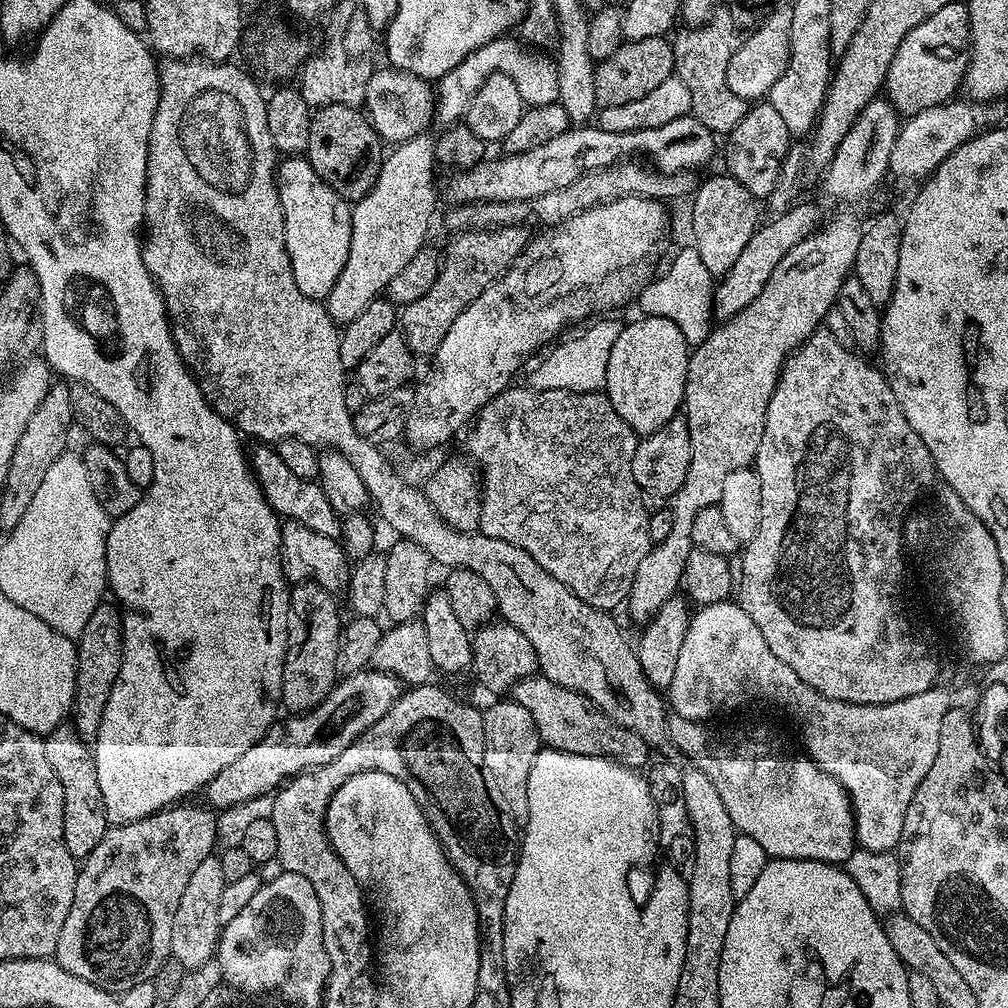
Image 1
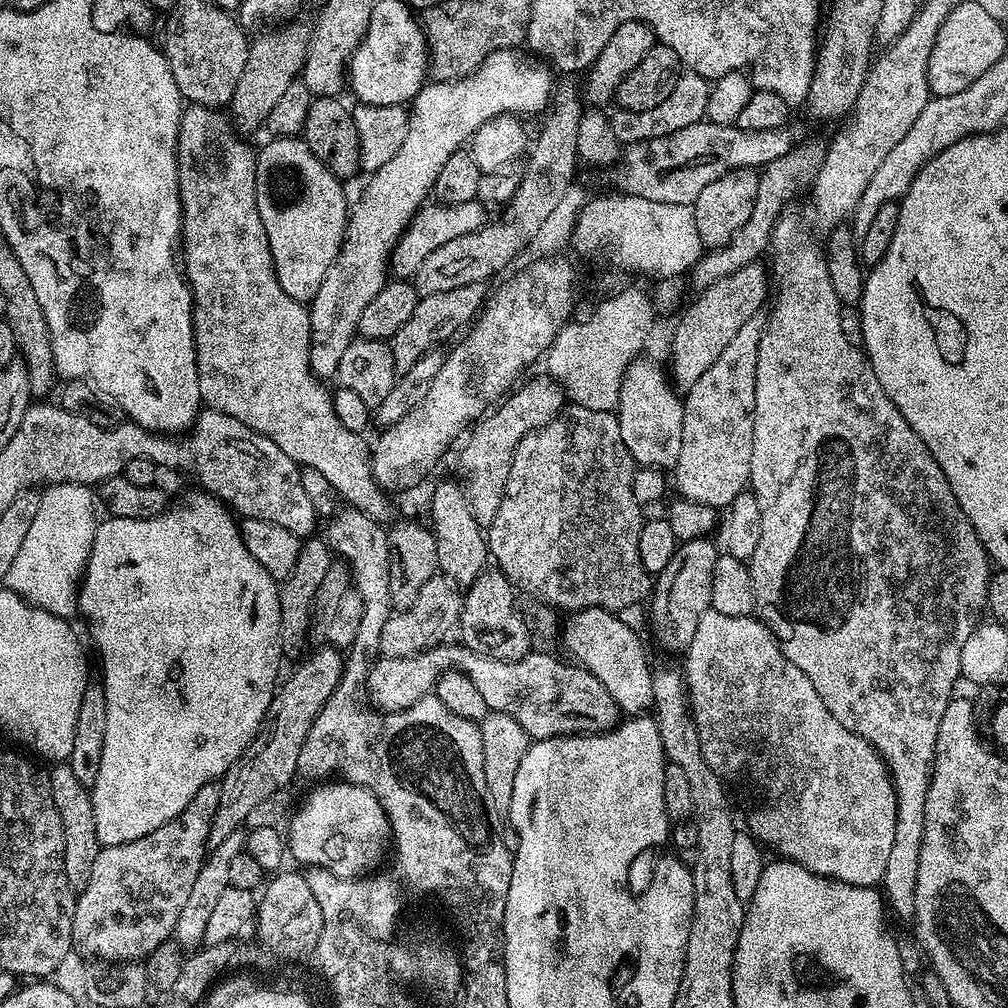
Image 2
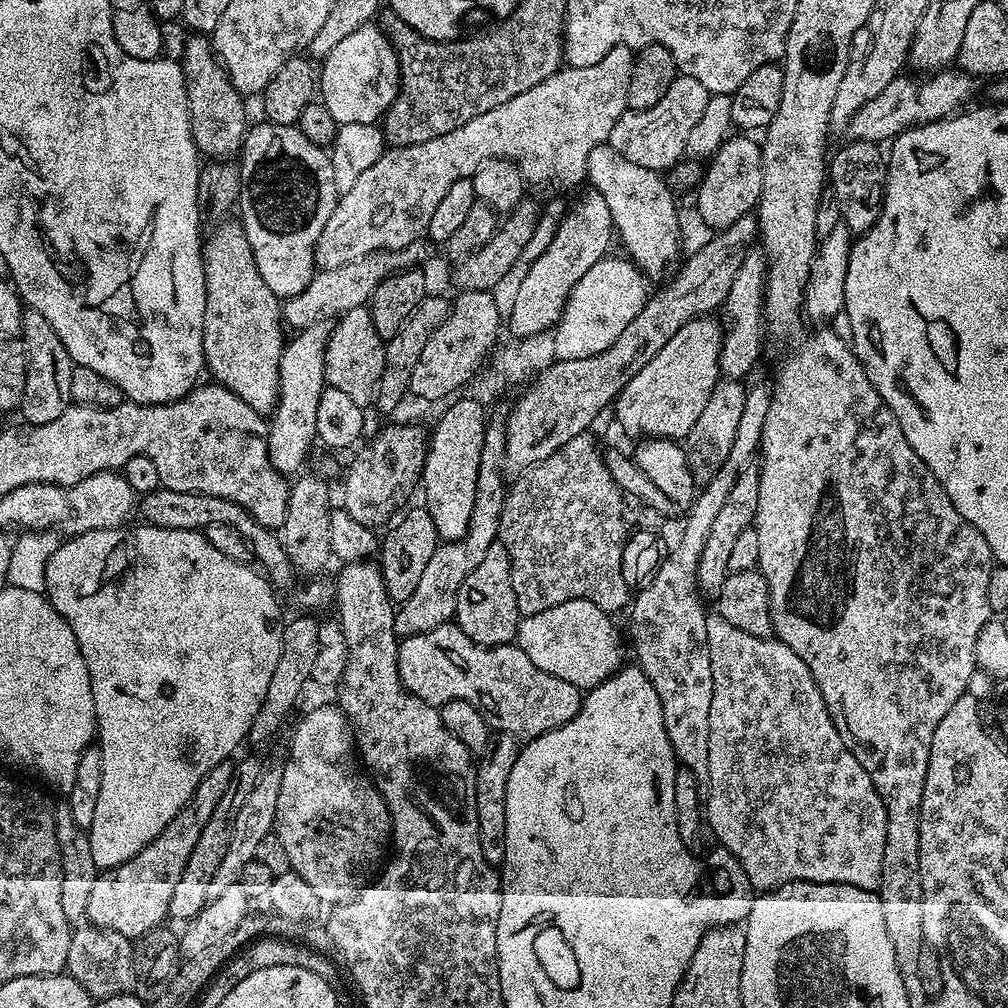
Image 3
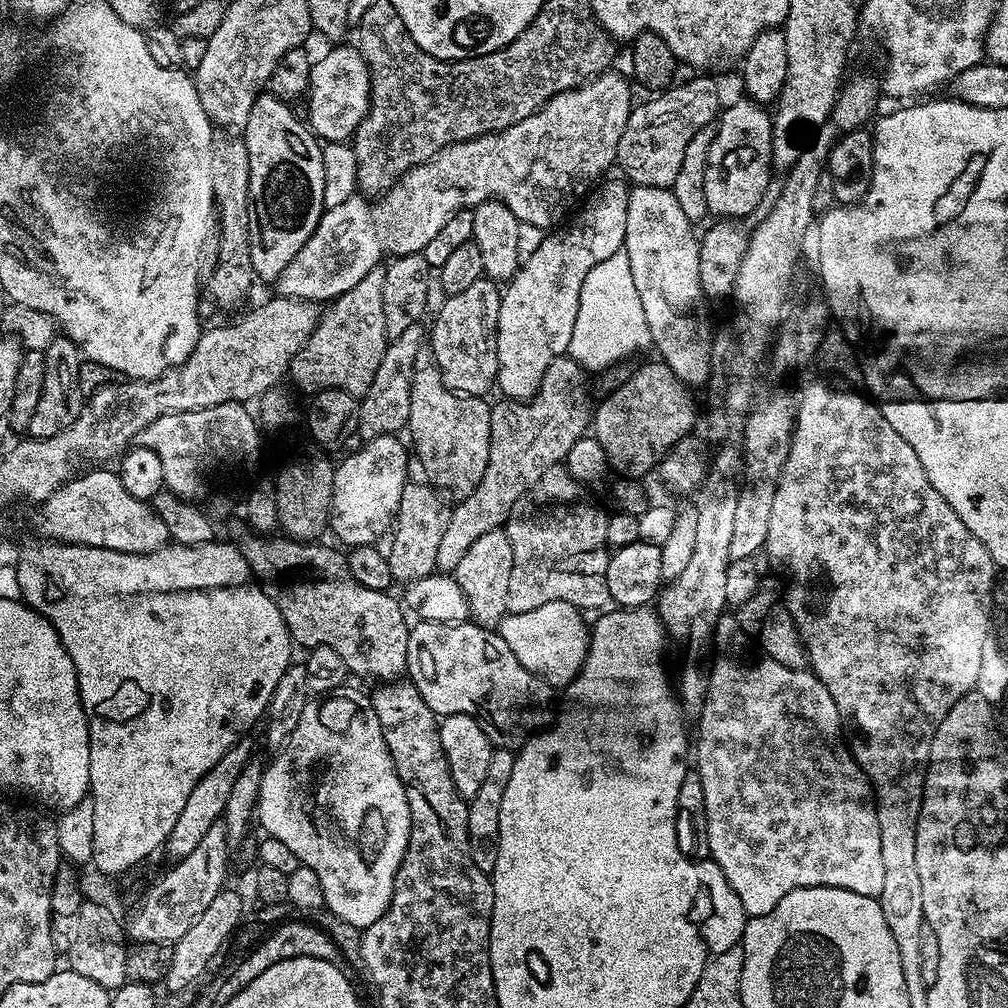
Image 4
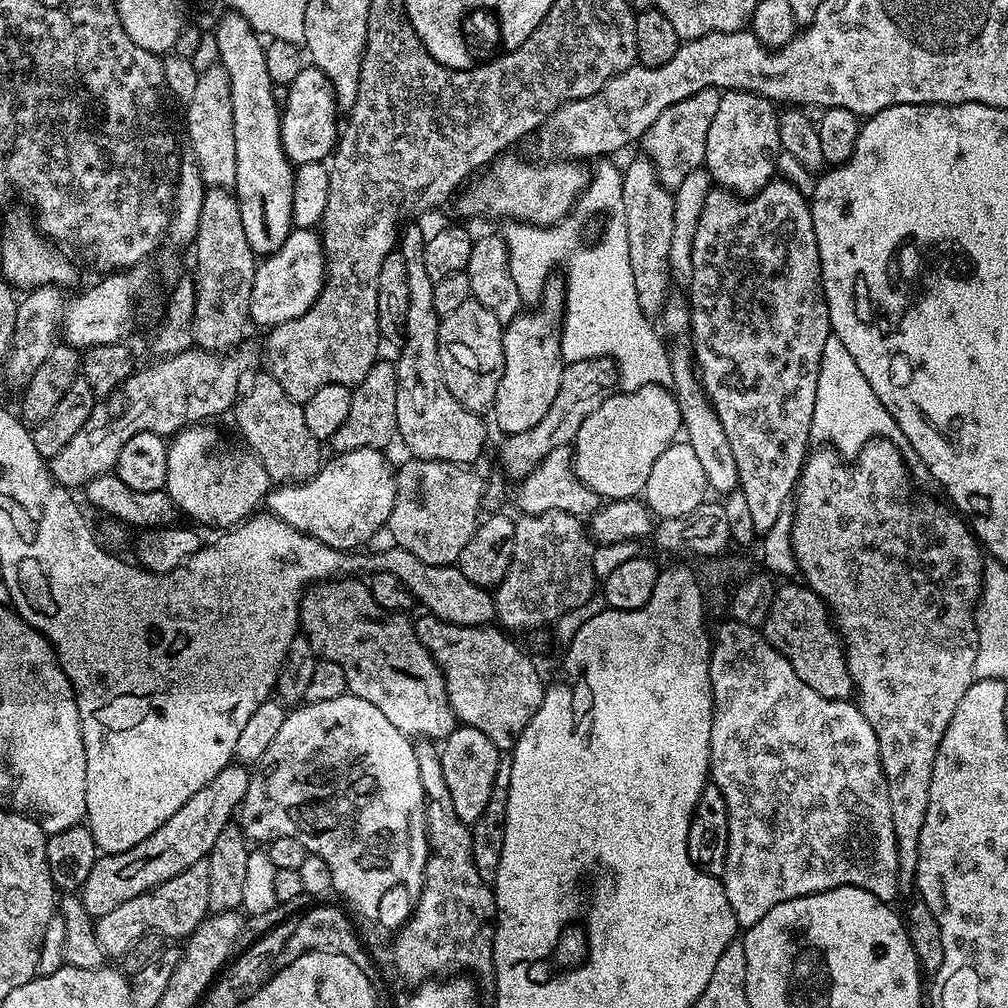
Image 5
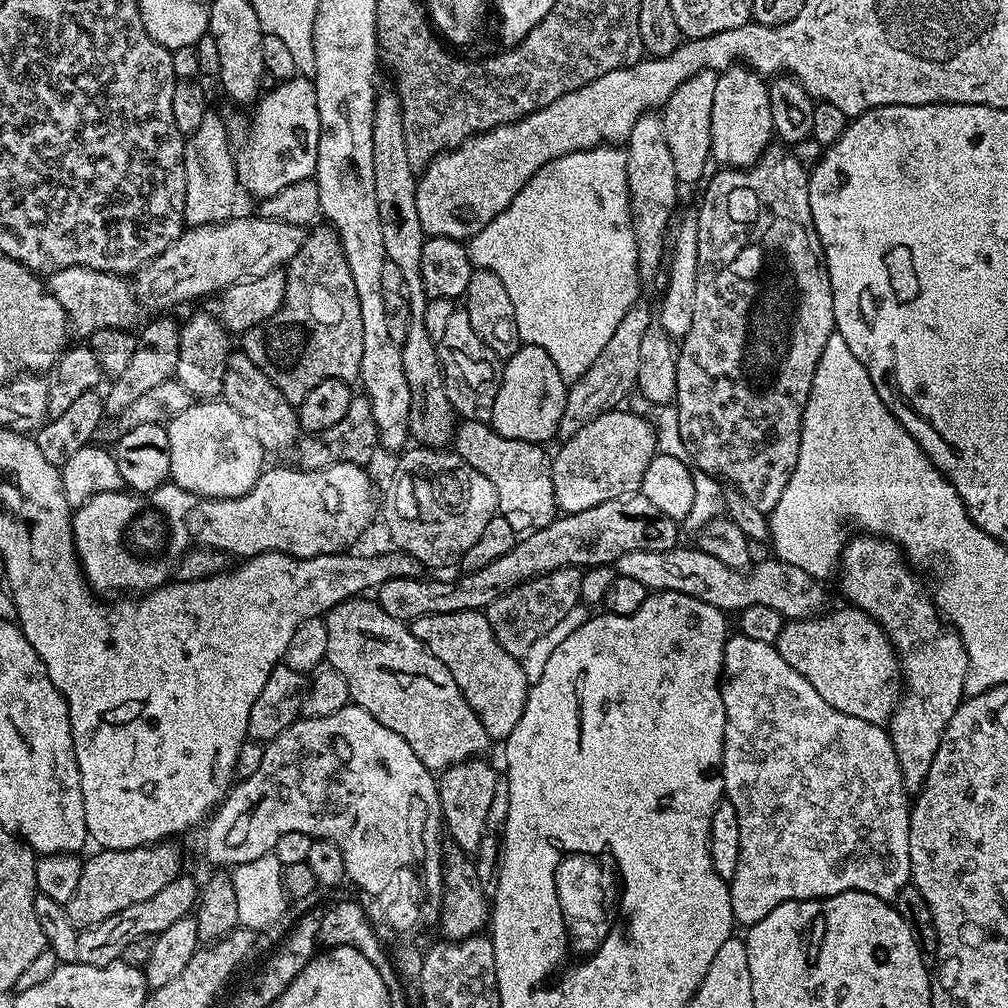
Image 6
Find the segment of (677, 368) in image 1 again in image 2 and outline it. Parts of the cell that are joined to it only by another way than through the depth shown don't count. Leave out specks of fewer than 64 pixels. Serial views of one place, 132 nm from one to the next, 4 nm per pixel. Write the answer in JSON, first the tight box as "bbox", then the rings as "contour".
{"bbox":[618,359,684,470],"contour":[[[644,359],[633,360],[622,378],[618,409],[622,442],[637,465],[672,470],[678,462],[678,453],[682,451],[684,401],[678,395],[669,373],[665,369],[663,372],[654,361]]]}

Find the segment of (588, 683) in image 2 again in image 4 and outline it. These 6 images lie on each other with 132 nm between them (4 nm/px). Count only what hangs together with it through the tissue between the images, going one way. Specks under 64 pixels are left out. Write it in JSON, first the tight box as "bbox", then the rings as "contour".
{"bbox":[406,619,553,750],"contour":[[[417,619],[415,623],[408,629],[406,674],[410,683],[418,690],[418,694],[422,694],[426,706],[430,706],[430,710],[436,713],[437,717],[470,714],[480,723],[482,730],[486,730],[489,740],[496,748],[513,750],[519,749],[525,740],[541,731],[553,719],[553,686],[518,662],[518,658],[503,641],[499,631],[483,628],[475,622],[447,624],[437,620]]]}

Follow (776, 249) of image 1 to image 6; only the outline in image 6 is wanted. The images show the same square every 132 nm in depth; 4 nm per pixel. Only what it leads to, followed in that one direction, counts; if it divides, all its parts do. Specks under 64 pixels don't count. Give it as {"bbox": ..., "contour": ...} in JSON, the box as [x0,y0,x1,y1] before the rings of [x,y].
{"bbox":[552,410,658,513],"contour":[[[613,410],[611,412],[603,412],[598,418],[594,418],[590,422],[586,422],[586,426],[582,426],[582,430],[578,430],[578,434],[567,437],[563,441],[557,452],[552,456],[552,477],[554,478],[554,498],[556,499],[556,507],[561,513],[581,512],[582,510],[590,510],[590,506],[598,506],[607,500],[613,500],[619,496],[630,496],[640,492],[640,484],[643,482],[643,475],[646,468],[650,466],[650,462],[658,453],[656,447],[656,432],[652,429],[652,424],[644,416],[639,416],[636,412],[620,412],[624,410]]]}

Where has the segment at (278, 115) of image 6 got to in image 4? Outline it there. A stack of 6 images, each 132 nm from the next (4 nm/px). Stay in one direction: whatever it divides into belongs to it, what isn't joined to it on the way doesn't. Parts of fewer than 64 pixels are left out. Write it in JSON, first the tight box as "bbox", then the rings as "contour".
{"bbox":[306,46,372,142],"contour":[[[332,46],[328,53],[325,54],[321,60],[317,59],[315,63],[312,65],[312,73],[310,74],[310,86],[308,87],[308,91],[306,93],[306,101],[308,100],[308,116],[306,115],[307,123],[310,125],[313,133],[321,141],[324,142],[332,142],[337,138],[348,138],[355,133],[356,127],[360,125],[362,122],[362,118],[368,113],[368,100],[372,96],[372,79],[370,78],[370,74],[368,73],[368,63],[364,61],[363,56],[360,55],[359,51],[355,47],[352,48],[336,48],[340,46]]]}

